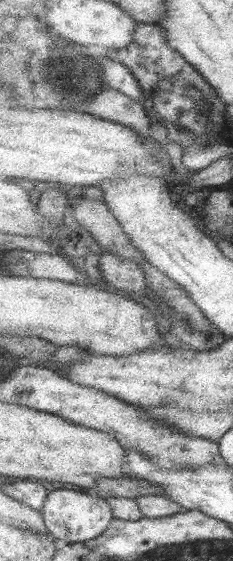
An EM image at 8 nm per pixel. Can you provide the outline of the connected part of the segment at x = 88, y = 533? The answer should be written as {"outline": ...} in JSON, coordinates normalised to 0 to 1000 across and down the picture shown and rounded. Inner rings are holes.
{"outline":[[[236,872],[215,875],[185,916],[223,954],[279,971],[365,968],[429,959],[498,927],[498,913],[485,911],[464,889],[382,882],[369,873]]]}

